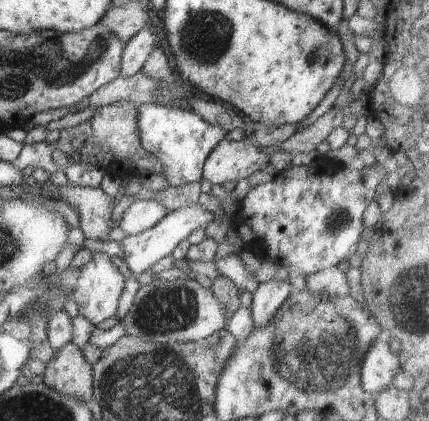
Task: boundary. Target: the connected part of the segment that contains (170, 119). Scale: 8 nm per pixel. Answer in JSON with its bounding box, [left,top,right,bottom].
[138,104,228,187]

